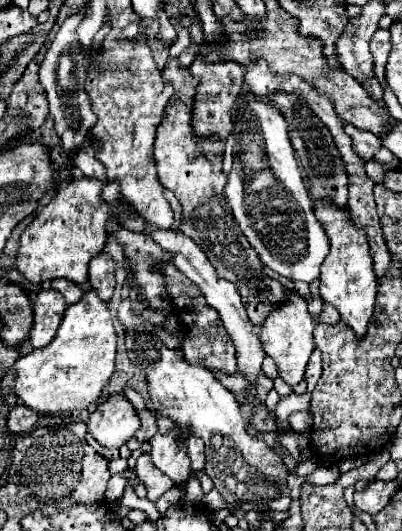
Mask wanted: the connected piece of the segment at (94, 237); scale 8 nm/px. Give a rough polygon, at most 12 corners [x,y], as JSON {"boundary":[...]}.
{"boundary":[[102,181],[62,185],[24,229],[32,283],[88,281],[108,241]]}

